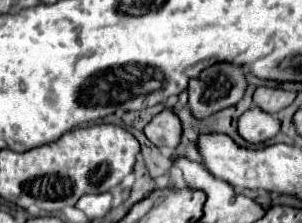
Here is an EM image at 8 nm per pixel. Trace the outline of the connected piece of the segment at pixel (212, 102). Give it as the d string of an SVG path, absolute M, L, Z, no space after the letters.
M214 64L200 78L190 80L188 106L194 118L202 120L214 112L238 104L244 96L244 70L232 64Z

